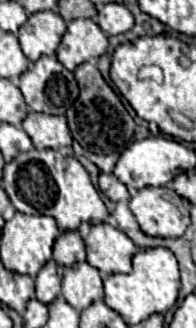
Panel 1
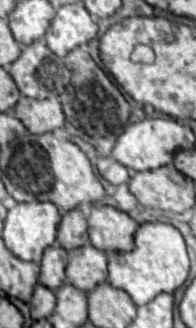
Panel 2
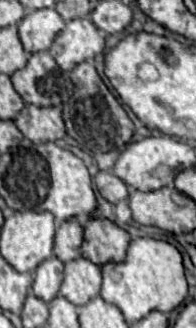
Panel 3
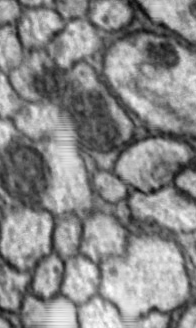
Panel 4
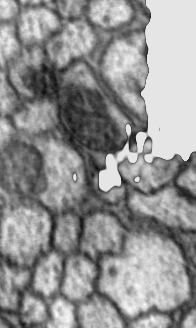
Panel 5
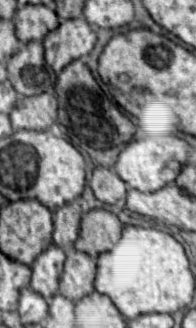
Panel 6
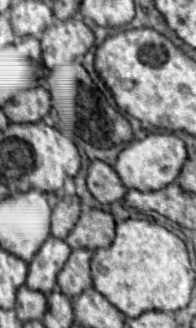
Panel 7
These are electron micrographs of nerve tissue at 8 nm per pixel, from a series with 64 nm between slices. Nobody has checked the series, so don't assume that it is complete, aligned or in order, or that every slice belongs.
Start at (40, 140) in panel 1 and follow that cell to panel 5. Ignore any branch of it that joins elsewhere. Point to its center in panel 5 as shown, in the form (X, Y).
(37, 117)

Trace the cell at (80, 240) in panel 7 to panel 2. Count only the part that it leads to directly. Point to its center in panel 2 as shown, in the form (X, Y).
(109, 229)

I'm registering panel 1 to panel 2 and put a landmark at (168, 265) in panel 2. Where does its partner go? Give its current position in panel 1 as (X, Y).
(162, 285)

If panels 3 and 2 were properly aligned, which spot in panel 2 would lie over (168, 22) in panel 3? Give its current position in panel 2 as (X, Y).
(158, 2)

